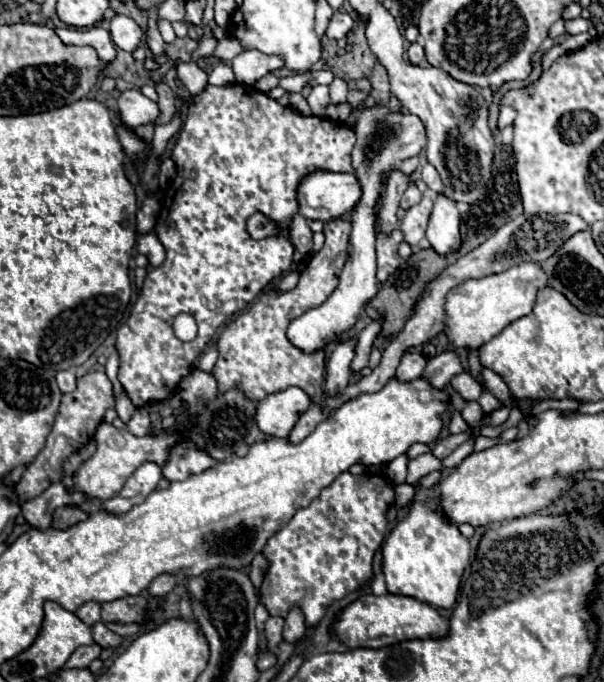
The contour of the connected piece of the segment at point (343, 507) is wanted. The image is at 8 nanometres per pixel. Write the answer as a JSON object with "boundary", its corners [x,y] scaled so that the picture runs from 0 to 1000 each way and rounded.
{"boundary":[[[571,691],[545,714],[538,714],[512,743],[495,746],[485,761],[442,793],[435,805],[435,814],[445,823],[445,834],[432,858],[429,881],[439,884],[445,902],[475,902],[485,887],[495,887],[505,899],[508,919],[515,919],[538,902],[538,893],[551,881],[571,875],[575,870],[611,852],[611,846],[618,843],[618,814],[631,802],[641,782],[637,749],[651,738],[651,732],[651,711],[637,699],[614,694],[581,696],[578,691]]]}

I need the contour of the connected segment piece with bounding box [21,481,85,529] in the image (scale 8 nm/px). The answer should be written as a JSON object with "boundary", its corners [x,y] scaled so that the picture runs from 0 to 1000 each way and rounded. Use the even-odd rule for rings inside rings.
{"boundary":[[[104,705],[84,708],[65,729],[55,729],[51,735],[41,735],[35,740],[38,758],[45,761],[48,770],[61,776],[78,776],[84,773],[88,749],[94,743],[108,743],[114,738],[137,738],[141,729],[134,723],[111,723]]]}

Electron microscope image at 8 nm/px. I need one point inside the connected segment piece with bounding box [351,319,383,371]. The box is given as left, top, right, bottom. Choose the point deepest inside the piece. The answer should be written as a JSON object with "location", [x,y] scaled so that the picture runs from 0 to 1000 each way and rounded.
{"location":[608,494]}

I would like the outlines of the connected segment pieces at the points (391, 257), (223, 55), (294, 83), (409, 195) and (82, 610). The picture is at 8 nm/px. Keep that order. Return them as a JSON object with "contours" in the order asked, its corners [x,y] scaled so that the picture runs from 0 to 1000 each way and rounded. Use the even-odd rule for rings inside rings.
{"contours":[[[[654,336],[647,345],[627,342],[627,371],[624,371],[624,406],[641,412],[641,406],[661,391],[657,359],[667,353],[667,342]]],[[[373,54],[373,57],[363,60],[359,72],[353,75],[353,84],[366,87],[366,89],[382,89],[382,87],[386,87],[389,81],[396,81],[399,75],[402,75],[402,69],[399,69],[399,63],[396,63],[392,57]]],[[[488,107],[488,110],[478,110],[478,113],[469,113],[465,116],[465,128],[478,136],[495,136],[508,122],[515,122],[515,107]]],[[[677,268],[677,274],[671,277],[671,283],[667,283],[667,289],[664,289],[664,304],[667,304],[667,306],[677,306],[677,304],[690,301],[694,295],[697,295],[697,280],[690,277],[687,268]]],[[[147,881],[147,884],[141,884],[141,887],[134,887],[127,896],[124,896],[124,902],[137,911],[137,913],[144,913],[144,916],[157,916],[161,911],[167,911],[167,899],[164,899],[164,884],[154,884],[154,881]]]]}

